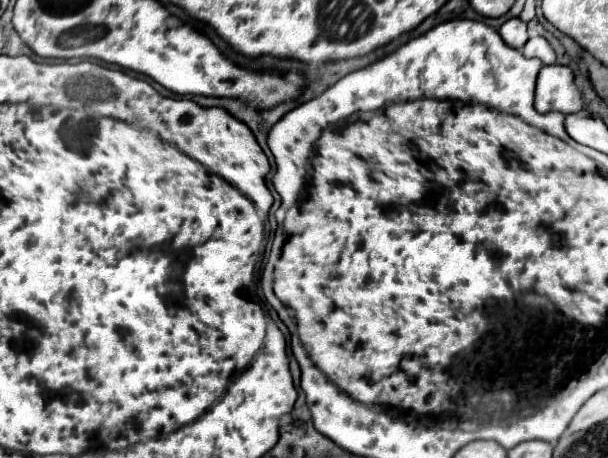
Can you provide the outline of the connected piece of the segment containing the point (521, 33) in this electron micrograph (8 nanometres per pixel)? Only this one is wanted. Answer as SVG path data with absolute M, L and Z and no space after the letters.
M510 18L508 22L504 22L498 28L498 34L502 36L502 40L512 46L512 48L522 48L528 42L528 30L526 24L520 18Z

